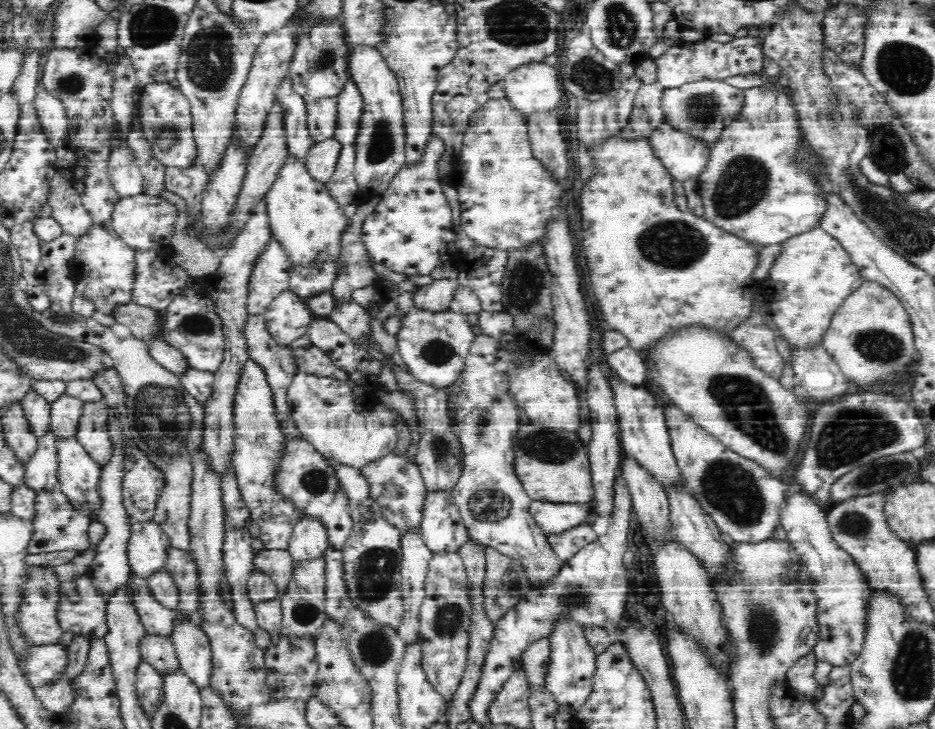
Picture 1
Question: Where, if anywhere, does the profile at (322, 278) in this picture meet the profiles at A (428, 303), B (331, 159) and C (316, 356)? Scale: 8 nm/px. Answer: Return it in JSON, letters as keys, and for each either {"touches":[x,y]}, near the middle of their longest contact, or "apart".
{"A":"apart","B":{"touches":[313,176]},"C":"apart"}

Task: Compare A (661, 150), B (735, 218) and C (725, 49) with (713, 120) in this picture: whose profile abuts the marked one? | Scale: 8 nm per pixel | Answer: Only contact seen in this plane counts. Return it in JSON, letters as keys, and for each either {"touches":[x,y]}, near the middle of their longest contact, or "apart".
{"A":{"touches":[686,134]},"B":{"touches":[732,120]},"C":{"touches":[694,81]}}

